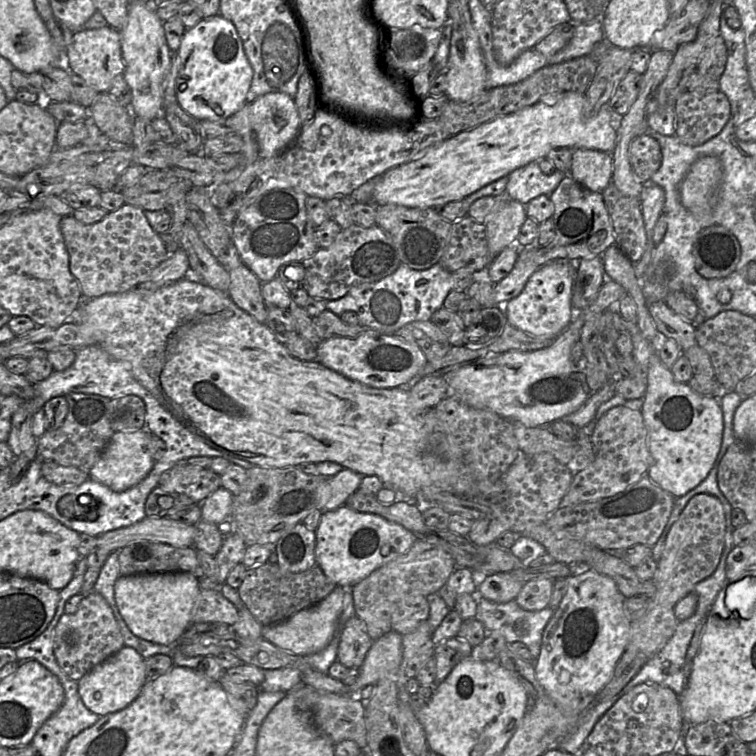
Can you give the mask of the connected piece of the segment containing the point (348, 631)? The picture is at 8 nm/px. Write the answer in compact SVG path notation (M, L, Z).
M356 616L349 618L340 632L337 661L347 668L359 669L372 642L365 623Z

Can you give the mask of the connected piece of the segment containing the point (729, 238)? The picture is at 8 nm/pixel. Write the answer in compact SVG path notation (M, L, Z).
M711 225L698 234L693 254L701 276L707 279L724 278L736 270L741 248L731 231L720 225Z

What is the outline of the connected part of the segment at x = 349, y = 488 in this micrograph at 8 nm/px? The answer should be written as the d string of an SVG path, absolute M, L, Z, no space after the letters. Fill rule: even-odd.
M343 468L334 476L325 478L319 487L319 503L317 505L317 508L323 513L326 511L334 510L344 505L347 498L358 489L363 476L370 475L361 475L360 473L355 472L351 469Z

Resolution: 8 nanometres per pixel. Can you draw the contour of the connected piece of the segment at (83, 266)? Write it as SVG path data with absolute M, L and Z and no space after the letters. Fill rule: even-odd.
M129 204L109 212L101 221L94 224L84 224L72 215L66 216L60 221L60 231L69 255L69 269L79 283L82 300L118 294L135 288L147 280L151 272L169 256L167 245L150 226L144 211Z

